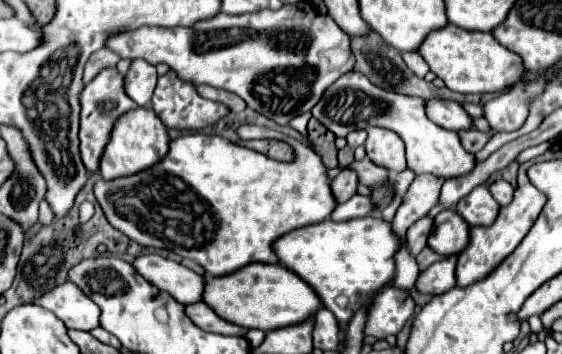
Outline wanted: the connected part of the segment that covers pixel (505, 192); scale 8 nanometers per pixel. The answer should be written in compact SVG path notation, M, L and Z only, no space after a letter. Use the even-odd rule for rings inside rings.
M496 180L496 182L492 182L492 184L488 186L488 190L492 192L492 198L494 198L500 206L512 202L512 192L514 192L514 188L512 188L506 180Z

